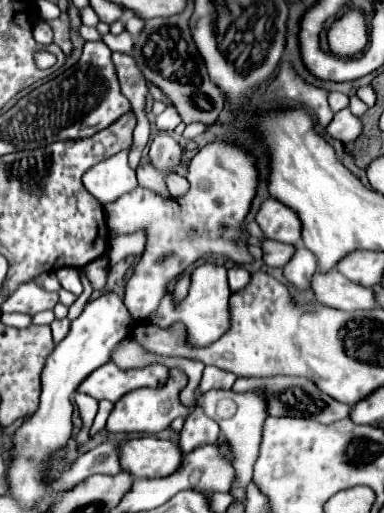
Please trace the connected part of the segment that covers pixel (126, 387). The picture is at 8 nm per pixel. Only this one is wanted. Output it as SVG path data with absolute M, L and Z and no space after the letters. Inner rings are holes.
M109 361L103 367L89 373L87 379L83 379L81 385L77 387L77 393L91 395L97 401L107 399L111 403L117 403L127 391L139 389L139 387L163 385L167 381L167 375L169 375L169 369L163 365L123 371L113 361Z

